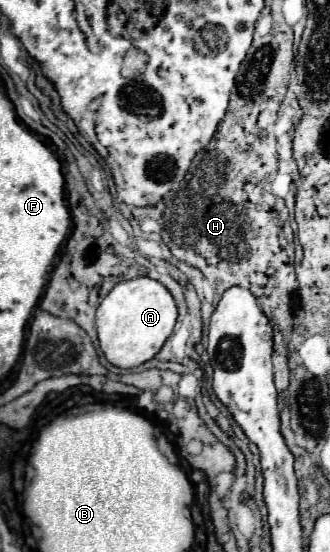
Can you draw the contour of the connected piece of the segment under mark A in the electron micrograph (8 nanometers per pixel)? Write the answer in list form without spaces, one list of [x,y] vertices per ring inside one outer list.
[[[149,276],[119,282],[97,308],[99,346],[117,368],[135,368],[151,360],[167,342],[177,320],[177,306],[171,292]]]

